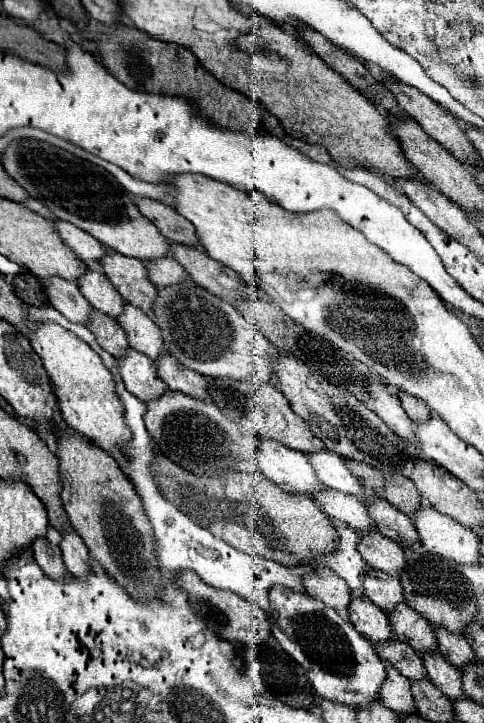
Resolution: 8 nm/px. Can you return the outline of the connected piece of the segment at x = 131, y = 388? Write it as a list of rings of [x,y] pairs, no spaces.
[[[129,349],[123,359],[117,359],[117,363],[127,391],[143,403],[157,399],[169,391],[157,375],[157,365],[149,357],[143,357],[139,351]]]

